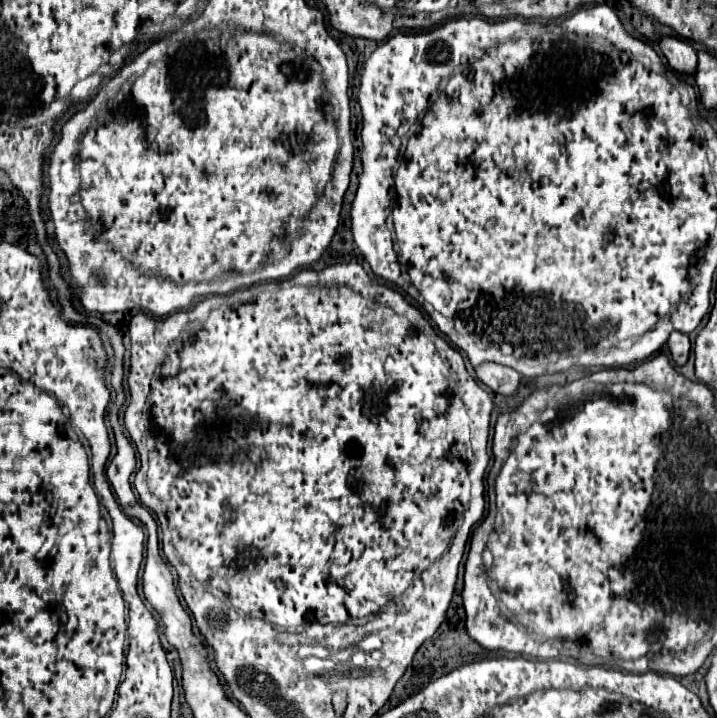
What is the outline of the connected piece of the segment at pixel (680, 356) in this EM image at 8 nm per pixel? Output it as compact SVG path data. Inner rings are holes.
M672 332L668 338L668 348L672 354L672 360L676 362L676 366L684 366L688 362L690 356L690 340L686 334L682 332Z

